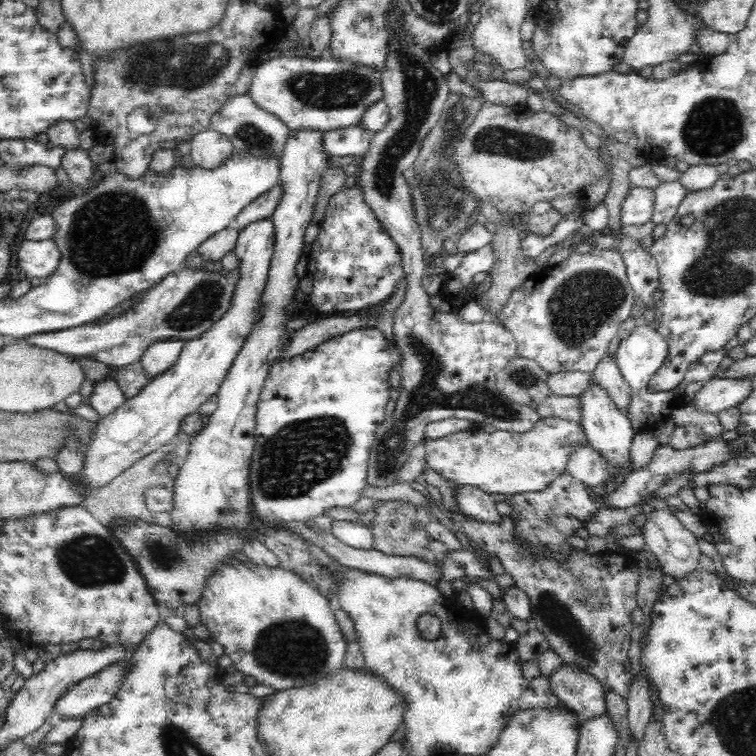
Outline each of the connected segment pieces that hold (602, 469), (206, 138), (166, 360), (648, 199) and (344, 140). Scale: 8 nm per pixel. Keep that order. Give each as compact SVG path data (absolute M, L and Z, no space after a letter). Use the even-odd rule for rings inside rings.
M590 444L582 446L572 454L566 472L583 482L588 488L603 485L610 475L613 475L606 457L600 454L600 451L594 450Z
M212 128L201 130L191 136L190 143L192 159L196 166L220 166L235 151L228 138Z
M165 339L155 340L146 347L142 353L141 363L148 377L166 372L178 360L185 341L182 339Z
M630 184L620 205L620 220L623 226L645 224L650 221L655 205L656 192L652 188Z
M362 122L324 132L324 148L329 156L354 156L360 159L368 150L373 133Z

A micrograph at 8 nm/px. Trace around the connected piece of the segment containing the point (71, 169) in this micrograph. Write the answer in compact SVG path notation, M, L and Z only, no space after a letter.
M67 150L61 161L61 167L66 171L70 180L74 182L76 192L84 192L92 188L92 176L95 164L90 160L89 150Z

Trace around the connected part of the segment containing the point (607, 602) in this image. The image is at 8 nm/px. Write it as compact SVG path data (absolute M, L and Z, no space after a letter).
M437 503L444 513L452 520L452 524L462 534L476 544L485 554L500 560L505 573L512 575L515 586L523 590L532 603L533 626L544 632L550 649L556 653L564 663L574 663L578 668L595 676L604 688L612 689L616 694L626 696L629 693L632 674L630 673L631 662L628 660L628 651L631 645L630 632L634 628L632 624L632 611L637 608L637 596L639 585L639 567L635 558L630 554L621 552L605 552L590 554L587 551L575 550L572 552L568 563L558 565L541 561L530 561L530 556L525 556L522 549L514 541L512 533L512 520L508 515L500 515L498 522L479 522L460 512L447 512L440 503Z

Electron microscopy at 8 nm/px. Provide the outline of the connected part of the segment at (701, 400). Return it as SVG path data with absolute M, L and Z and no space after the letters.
M712 377L698 390L692 405L700 412L717 414L739 404L751 393L751 377Z

